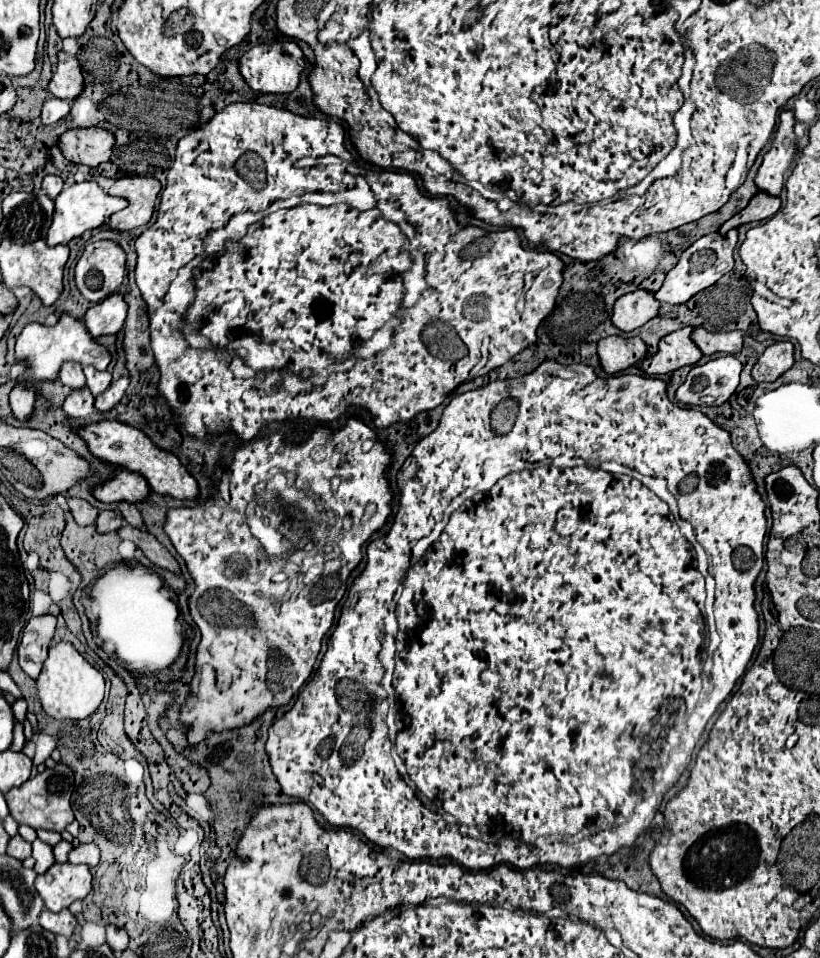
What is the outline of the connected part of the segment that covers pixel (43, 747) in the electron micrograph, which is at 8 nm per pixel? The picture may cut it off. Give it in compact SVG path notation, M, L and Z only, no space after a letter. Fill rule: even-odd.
M41 732L41 734L37 736L35 744L37 744L37 752L35 752L33 762L35 762L35 764L41 764L41 762L45 762L45 760L51 756L51 752L55 750L55 740L53 740L49 734L43 734L43 732Z

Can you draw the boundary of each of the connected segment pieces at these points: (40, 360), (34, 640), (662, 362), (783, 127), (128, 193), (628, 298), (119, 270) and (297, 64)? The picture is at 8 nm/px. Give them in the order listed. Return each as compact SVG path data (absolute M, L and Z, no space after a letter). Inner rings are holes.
M63 314L53 328L41 326L41 324L27 324L25 330L21 332L21 336L17 338L15 360L19 364L23 364L25 370L9 396L9 406L11 406L15 420L27 422L27 420L31 420L31 416L35 412L37 390L41 390L43 382L57 382L59 380L59 372L61 372L63 362L77 362L81 366L95 366L95 370L101 372L111 362L111 356L103 346L99 346L93 338L89 338L83 320L75 320L73 316Z
M43 614L43 616L33 616L23 628L17 654L19 654L19 664L27 676L31 678L39 676L41 666L47 658L55 626L57 618L53 614Z
M685 326L677 332L667 334L659 342L659 352L655 356L647 356L637 366L647 374L657 376L657 374L675 372L677 368L687 364L697 364L703 358L703 352L691 340L693 330L695 330L693 326Z
M783 110L779 116L779 126L771 144L771 150L765 154L763 164L757 172L755 184L759 190L765 190L773 196L779 196L785 184L785 172L795 160L797 140L795 140L795 116L791 110Z
M141 176L119 178L109 188L109 194L125 198L129 202L129 206L111 216L109 228L133 230L133 228L149 224L149 220L155 212L159 192L161 192L161 184L153 178L141 178Z
M635 290L621 296L613 306L613 324L623 332L641 328L651 318L659 316L661 302L649 290Z
M111 240L87 244L75 266L75 282L89 302L111 296L125 276L125 252Z
M285 40L285 42L275 42L275 44L259 44L247 50L241 56L239 64L241 64L243 78L253 90L263 92L263 94L283 94L283 92L293 92L299 86L301 74L305 72L309 60L305 58L297 42Z

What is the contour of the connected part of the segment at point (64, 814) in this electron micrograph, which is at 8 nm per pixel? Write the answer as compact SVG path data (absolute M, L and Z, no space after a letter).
M57 764L55 768L47 768L39 772L37 776L29 778L21 788L9 790L5 794L5 800L17 824L31 826L33 830L43 828L43 830L63 832L65 826L75 820L75 812L71 806L71 794L73 794L73 772L65 764Z

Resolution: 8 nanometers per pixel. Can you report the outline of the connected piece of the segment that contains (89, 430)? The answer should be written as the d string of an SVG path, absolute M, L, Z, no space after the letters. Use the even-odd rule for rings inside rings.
M99 422L99 424L89 424L87 428L81 428L79 436L87 442L89 450L101 460L107 460L111 464L117 464L121 468L141 474L149 482L153 492L171 496L177 500L195 500L199 496L197 480L187 472L187 468L177 460L177 456L165 450L159 450L141 430L121 422Z

